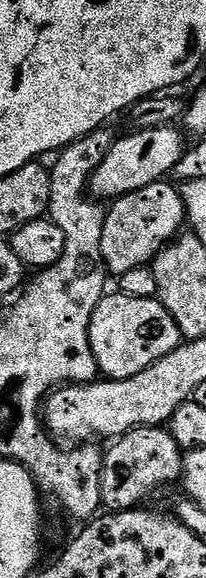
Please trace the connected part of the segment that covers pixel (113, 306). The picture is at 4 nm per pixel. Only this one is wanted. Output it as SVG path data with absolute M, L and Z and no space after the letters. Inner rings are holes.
M110 292L103 297L102 303L98 305L92 316L90 339L99 371L110 380L131 378L144 372L144 368L148 368L152 364L156 364L156 360L168 356L184 341L182 333L176 328L176 320L172 320L172 316L162 307L157 298L133 298L121 292Z

